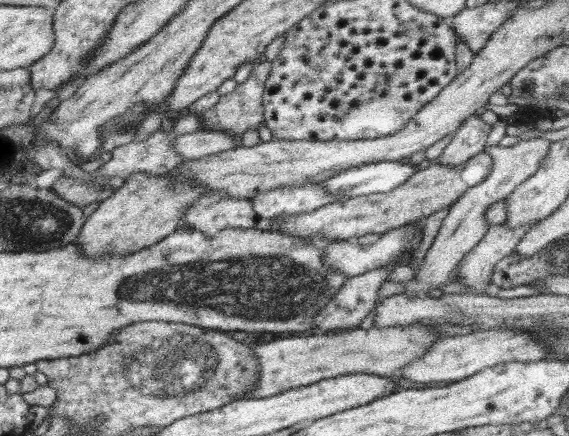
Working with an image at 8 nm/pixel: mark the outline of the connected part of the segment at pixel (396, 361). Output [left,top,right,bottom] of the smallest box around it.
[238,325,437,400]

